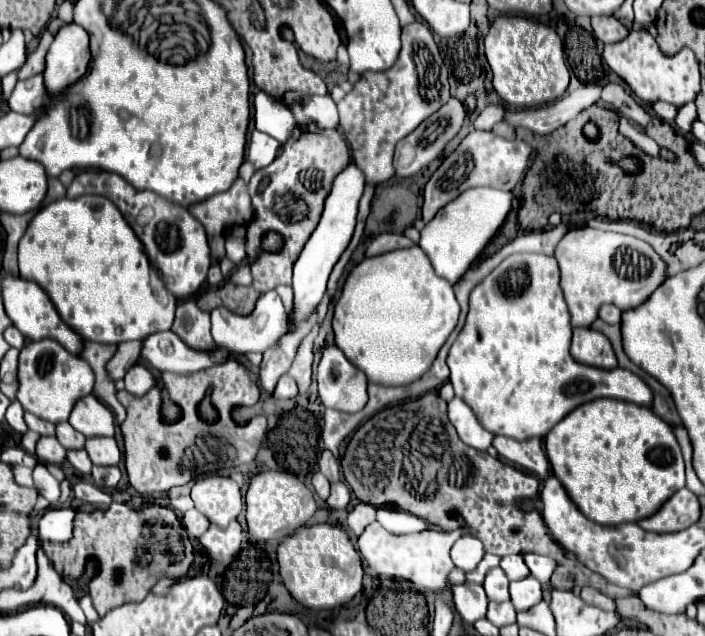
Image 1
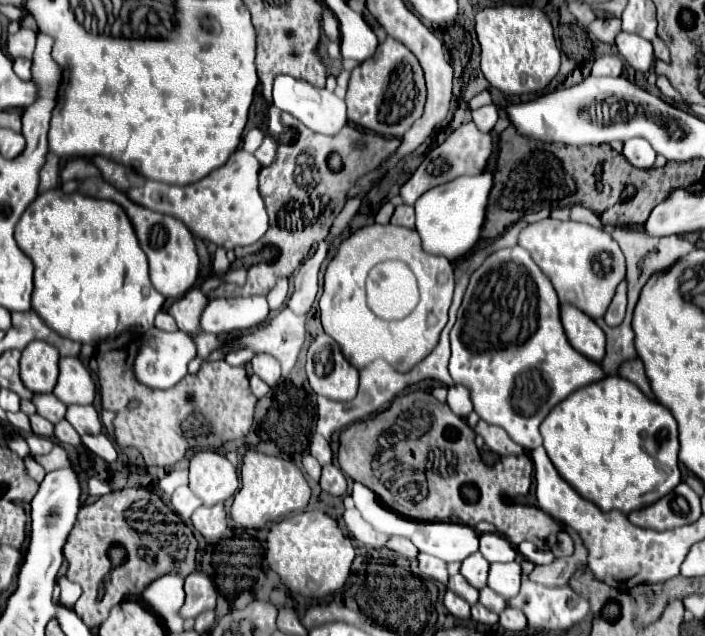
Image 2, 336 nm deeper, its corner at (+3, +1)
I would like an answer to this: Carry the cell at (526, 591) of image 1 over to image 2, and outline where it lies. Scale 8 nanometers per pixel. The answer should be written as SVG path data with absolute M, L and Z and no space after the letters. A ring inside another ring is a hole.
M508 562L508 564L490 564L490 574L488 574L488 586L504 596L504 600L512 600L518 594L518 588L522 584L522 572L518 562Z

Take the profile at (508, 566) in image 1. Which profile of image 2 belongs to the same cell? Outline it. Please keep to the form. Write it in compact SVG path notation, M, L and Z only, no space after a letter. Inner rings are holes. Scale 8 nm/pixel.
M482 534L480 552L488 562L514 562L516 560L516 548L498 534Z

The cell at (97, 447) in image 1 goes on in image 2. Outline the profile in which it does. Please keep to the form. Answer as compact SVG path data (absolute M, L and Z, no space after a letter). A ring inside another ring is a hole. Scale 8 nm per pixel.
M70 406L66 412L66 420L74 426L80 436L102 432L102 422L94 406Z

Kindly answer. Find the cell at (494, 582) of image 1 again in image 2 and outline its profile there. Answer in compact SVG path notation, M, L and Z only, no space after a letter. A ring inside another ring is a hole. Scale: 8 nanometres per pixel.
M476 552L472 556L468 556L464 562L462 562L462 568L460 568L460 574L468 580L468 584L472 584L474 588L482 590L486 586L486 576L488 576L488 570L490 570L490 564L488 560Z

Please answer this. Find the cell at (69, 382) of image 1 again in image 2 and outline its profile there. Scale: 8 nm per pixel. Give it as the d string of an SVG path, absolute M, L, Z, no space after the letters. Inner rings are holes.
M42 340L30 342L22 350L20 376L24 386L34 394L50 394L58 380L58 350Z

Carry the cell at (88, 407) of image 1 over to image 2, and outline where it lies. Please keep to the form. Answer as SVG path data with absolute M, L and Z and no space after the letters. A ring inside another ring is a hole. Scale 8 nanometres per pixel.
M62 358L60 360L60 376L54 388L54 396L66 404L92 406L96 400L96 384L88 372L88 368L80 362L80 358Z

